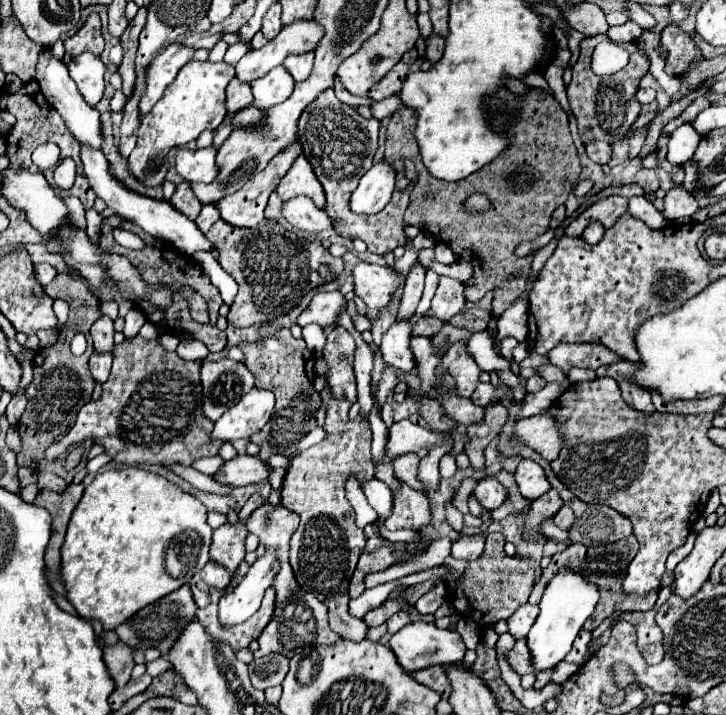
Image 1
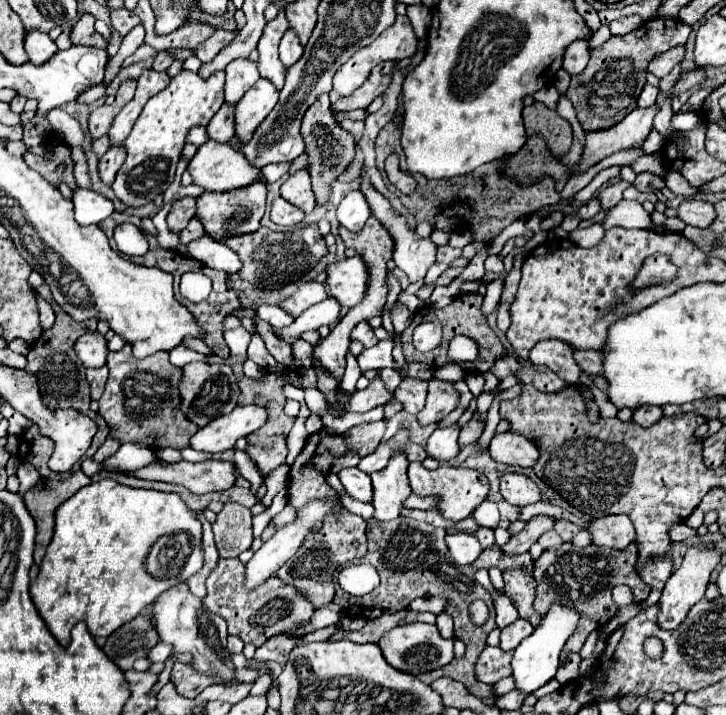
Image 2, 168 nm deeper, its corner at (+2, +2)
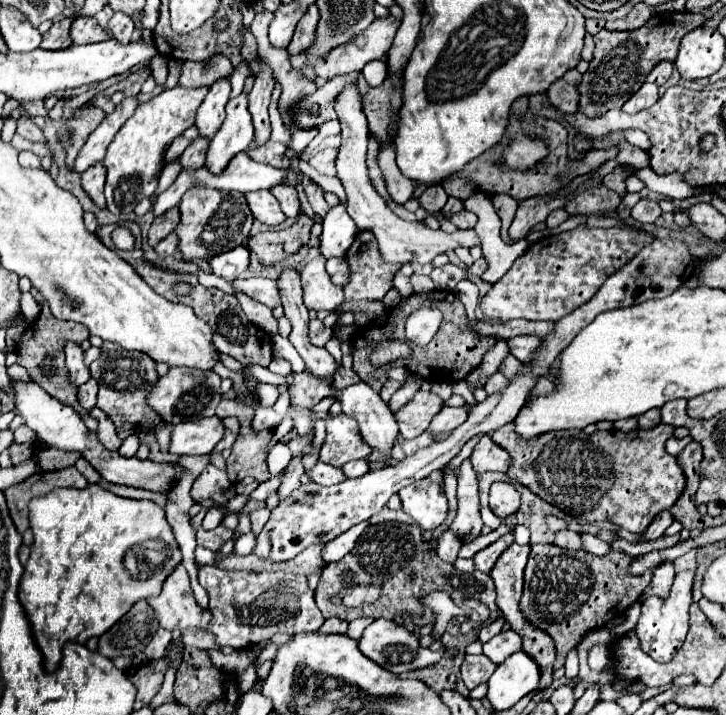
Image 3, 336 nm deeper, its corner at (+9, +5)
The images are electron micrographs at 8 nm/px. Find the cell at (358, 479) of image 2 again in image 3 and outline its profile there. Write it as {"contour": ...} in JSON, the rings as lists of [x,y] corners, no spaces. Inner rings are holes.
{"contour":[[[319,461],[313,469],[307,469],[305,471],[309,475],[309,479],[317,485],[335,485],[335,483],[341,483],[345,481],[345,477],[341,477],[341,471],[333,465],[325,465],[323,461]]]}

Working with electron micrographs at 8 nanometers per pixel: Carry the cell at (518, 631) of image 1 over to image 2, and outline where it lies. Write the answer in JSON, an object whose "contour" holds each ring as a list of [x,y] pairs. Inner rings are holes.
{"contour":[[[518,618],[516,622],[512,622],[510,626],[506,626],[502,630],[502,636],[500,636],[500,648],[504,650],[514,650],[526,636],[532,634],[532,624],[524,618]]]}

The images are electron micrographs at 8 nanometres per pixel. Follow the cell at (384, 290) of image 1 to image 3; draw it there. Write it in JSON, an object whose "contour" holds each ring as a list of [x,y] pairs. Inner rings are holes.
{"contour":[[[319,255],[311,259],[301,271],[303,285],[303,305],[311,311],[335,311],[343,303],[343,289],[331,283],[331,277],[325,271],[325,259]]]}

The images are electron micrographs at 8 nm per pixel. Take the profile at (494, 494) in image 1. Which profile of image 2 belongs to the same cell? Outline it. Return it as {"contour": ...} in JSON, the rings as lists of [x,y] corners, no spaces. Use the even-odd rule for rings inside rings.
{"contour":[[[410,462],[408,466],[408,480],[412,486],[412,492],[418,496],[430,496],[430,494],[438,494],[440,500],[440,512],[446,518],[452,520],[464,520],[468,518],[484,500],[488,500],[488,492],[490,492],[490,482],[488,478],[478,472],[478,470],[470,470],[470,468],[454,468],[454,466],[440,466],[438,470],[426,470],[422,466],[422,462]]]}

